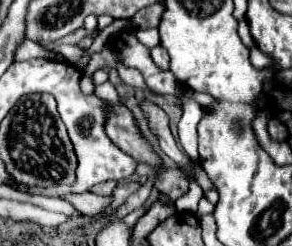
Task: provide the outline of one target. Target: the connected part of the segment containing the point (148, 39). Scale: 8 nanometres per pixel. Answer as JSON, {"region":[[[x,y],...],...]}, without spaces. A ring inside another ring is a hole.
{"region":[[[158,28],[140,30],[137,33],[137,38],[142,44],[150,49],[160,44]]]}

